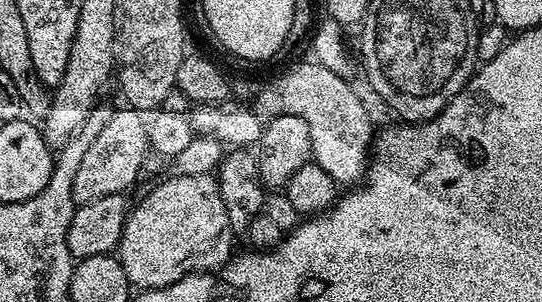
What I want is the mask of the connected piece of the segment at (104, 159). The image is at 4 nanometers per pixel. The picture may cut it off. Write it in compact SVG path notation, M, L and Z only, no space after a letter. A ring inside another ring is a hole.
M119 109L113 110L110 121L106 121L106 129L102 129L102 133L98 133L98 137L94 137L94 145L90 145L90 149L86 149L86 157L82 157L82 165L78 168L78 173L74 177L74 193L73 197L76 198L77 204L88 203L97 201L102 197L110 197L111 194L124 195L127 192L127 187L135 181L136 178L141 178L142 175L142 157L144 157L150 148L148 141L148 124L145 116L141 112L133 109L125 109L126 111L119 111Z

